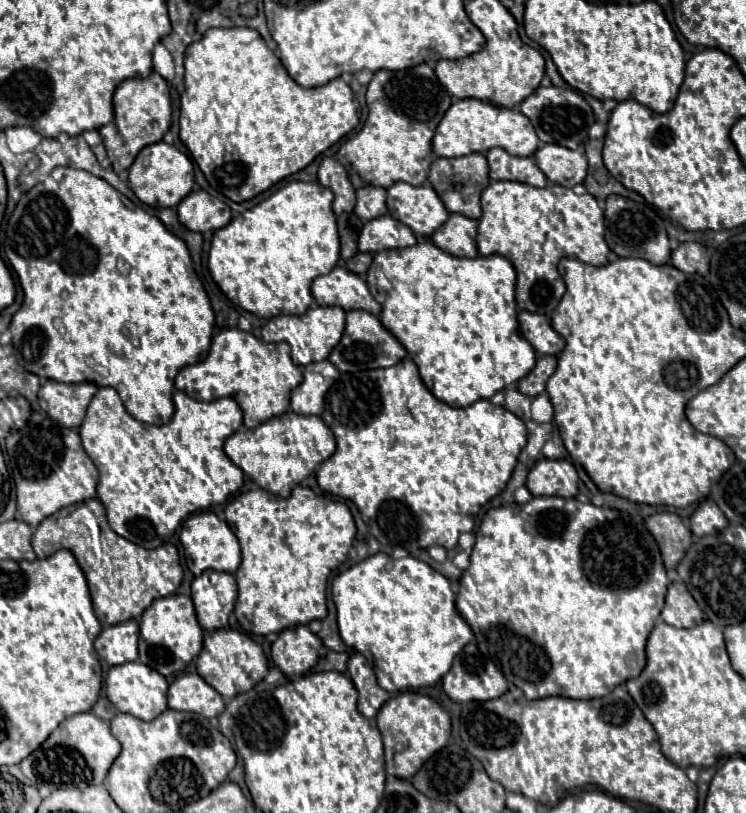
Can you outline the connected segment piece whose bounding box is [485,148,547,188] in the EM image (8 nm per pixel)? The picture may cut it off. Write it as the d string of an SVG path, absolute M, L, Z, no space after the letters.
M491 148L485 154L485 158L489 164L491 180L517 180L531 186L539 186L539 188L547 184L545 174L537 168L531 156L519 158L519 156L507 154L503 148Z

